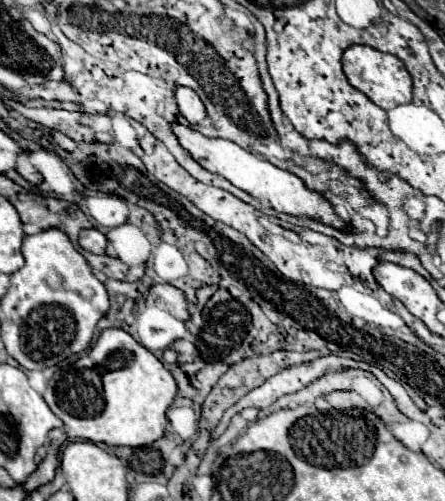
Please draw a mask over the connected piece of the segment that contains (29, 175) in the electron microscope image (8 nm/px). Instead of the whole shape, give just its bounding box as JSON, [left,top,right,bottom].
[17,151,43,185]

